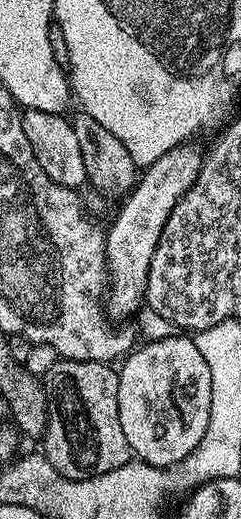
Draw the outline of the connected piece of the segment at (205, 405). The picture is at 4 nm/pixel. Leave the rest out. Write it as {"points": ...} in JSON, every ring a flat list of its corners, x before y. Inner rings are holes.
{"points":[[160,336,143,344,147,346,132,349,118,367,117,404,125,440,129,440,136,459,160,468,174,466,194,454,211,415,211,373,205,356,190,337,171,337]]}

